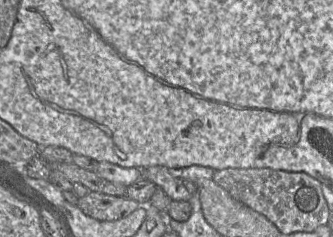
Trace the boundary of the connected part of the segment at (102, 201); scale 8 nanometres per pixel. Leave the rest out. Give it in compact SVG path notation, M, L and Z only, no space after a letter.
M90 191L78 200L82 212L99 221L115 221L129 216L141 206L126 196L114 196Z

